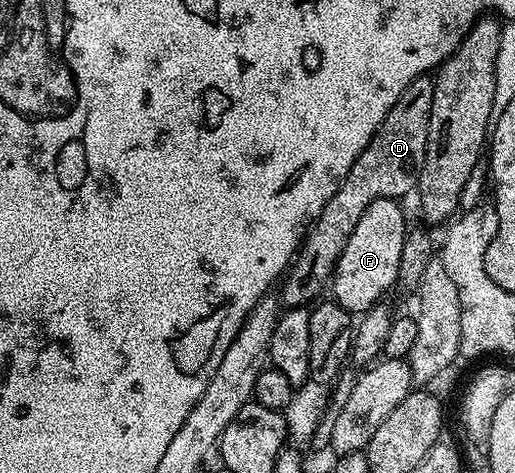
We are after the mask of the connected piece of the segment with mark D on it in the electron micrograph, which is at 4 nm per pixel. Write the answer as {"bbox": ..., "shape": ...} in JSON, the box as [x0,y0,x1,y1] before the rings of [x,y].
{"bbox":[279,74,435,308],"shape":[[[429,74],[415,78],[415,82],[411,82],[411,86],[403,90],[403,94],[399,94],[395,106],[391,106],[387,118],[383,118],[379,130],[373,135],[363,154],[355,158],[355,166],[351,166],[347,178],[343,178],[331,202],[323,206],[319,218],[306,232],[305,239],[287,270],[280,285],[281,292],[279,291],[282,305],[290,308],[312,305],[324,288],[326,291],[333,270],[343,254],[343,246],[347,246],[347,238],[351,238],[355,226],[359,226],[359,218],[367,214],[367,206],[380,200],[397,200],[416,189],[423,170],[423,158],[427,154],[427,126],[431,122],[431,98],[435,98],[433,82],[434,77]]]}

